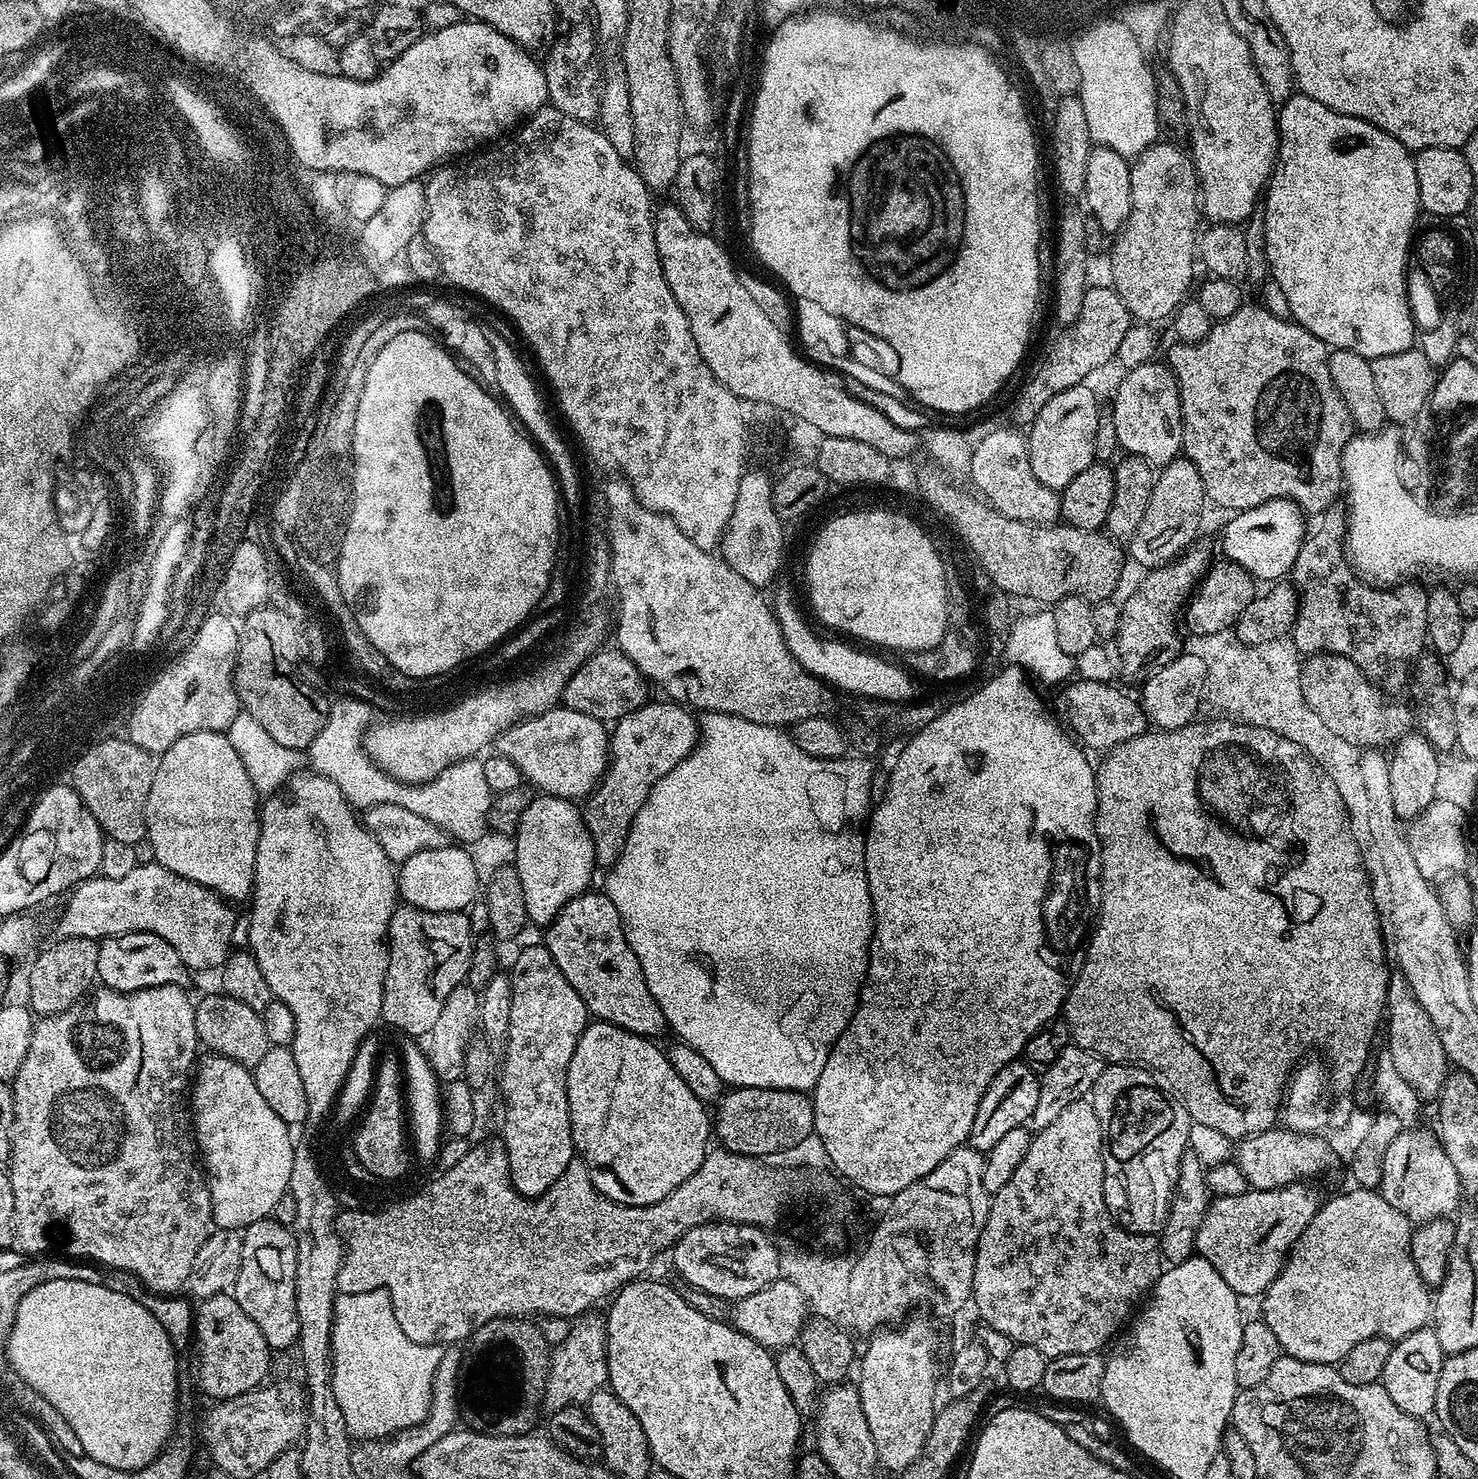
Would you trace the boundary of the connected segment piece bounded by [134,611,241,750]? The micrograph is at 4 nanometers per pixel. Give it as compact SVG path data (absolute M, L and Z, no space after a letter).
M223 611L216 612L213 614L205 615L202 626L198 630L198 634L194 639L192 639L191 644L187 648L183 649L180 661L176 665L172 664L165 672L162 674L162 678L156 683L156 688L152 689L152 692L144 700L144 704L138 706L136 712L136 720L134 721L134 734L136 740L140 744L150 746L154 750L158 750L163 744L169 744L169 742L178 742L178 738L182 738L186 734L198 734L199 732L224 732L225 730L231 728L234 718L241 711L240 700L236 697L236 686L234 683L234 673L236 671L236 648L240 644L240 638L238 635L238 628L236 628L232 623L234 623L233 617L231 615L225 614Z

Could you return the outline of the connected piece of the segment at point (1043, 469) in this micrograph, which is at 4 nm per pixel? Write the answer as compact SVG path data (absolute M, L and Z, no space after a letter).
M1088 386L1062 390L1062 394L1054 394L1046 406L1042 406L1039 416L1026 432L1028 442L1028 461L1034 470L1034 478L1053 490L1063 490L1075 476L1082 474L1094 462L1095 431L1098 429L1098 420L1102 415L1102 409L1096 405L1096 396L1088 389Z

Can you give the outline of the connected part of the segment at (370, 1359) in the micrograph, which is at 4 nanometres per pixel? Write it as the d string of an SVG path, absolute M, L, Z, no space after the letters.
M383 1288L353 1296L337 1295L332 1308L330 1381L332 1396L342 1410L344 1426L349 1433L353 1437L365 1436L365 1441L372 1442L377 1438L394 1437L408 1429L418 1429L431 1410L433 1380L440 1353L439 1347L415 1344L410 1342L410 1338L406 1338L396 1321L392 1300Z

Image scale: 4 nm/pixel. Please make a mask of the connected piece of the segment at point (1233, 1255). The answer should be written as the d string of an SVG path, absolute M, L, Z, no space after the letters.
M1307 1183L1287 1187L1249 1190L1237 1196L1216 1196L1209 1203L1197 1230L1195 1251L1204 1257L1236 1292L1237 1297L1259 1297L1284 1267L1296 1239L1316 1216L1318 1199Z

